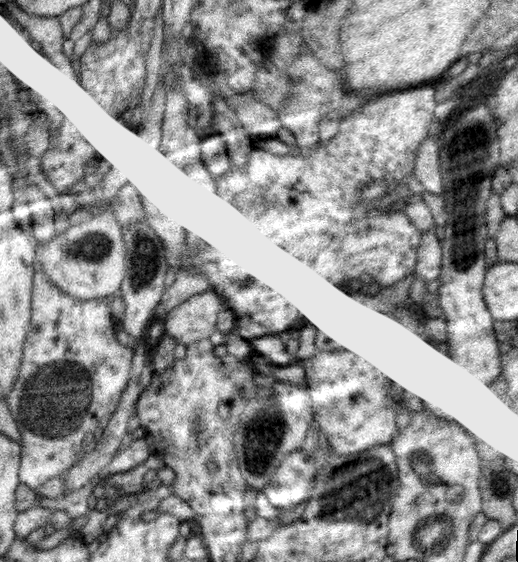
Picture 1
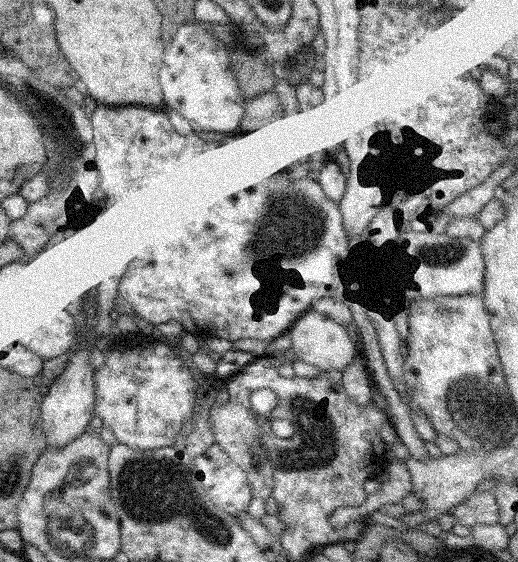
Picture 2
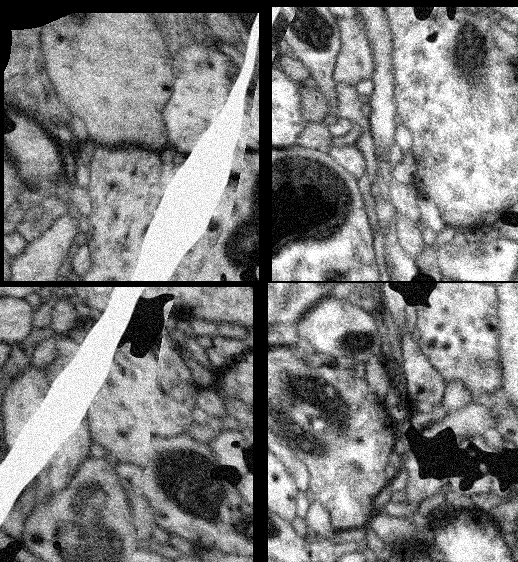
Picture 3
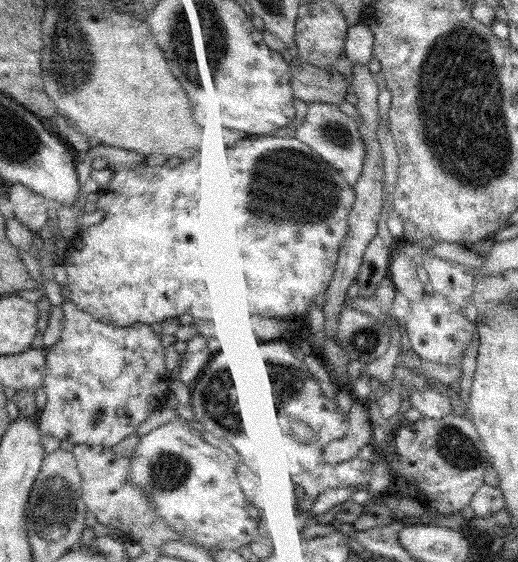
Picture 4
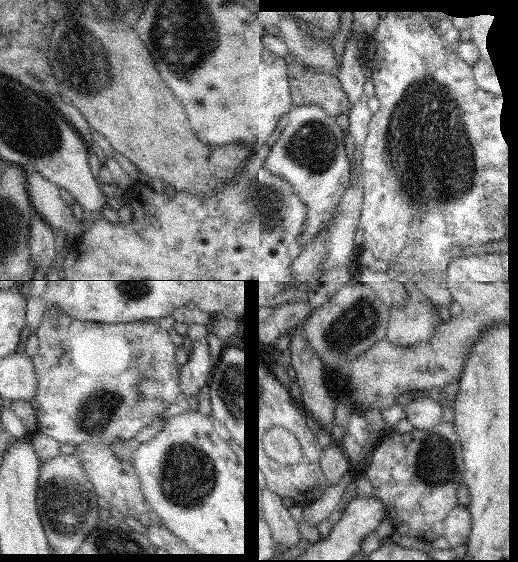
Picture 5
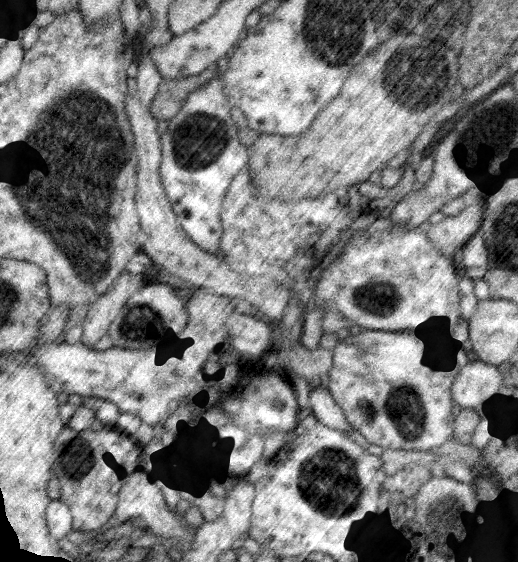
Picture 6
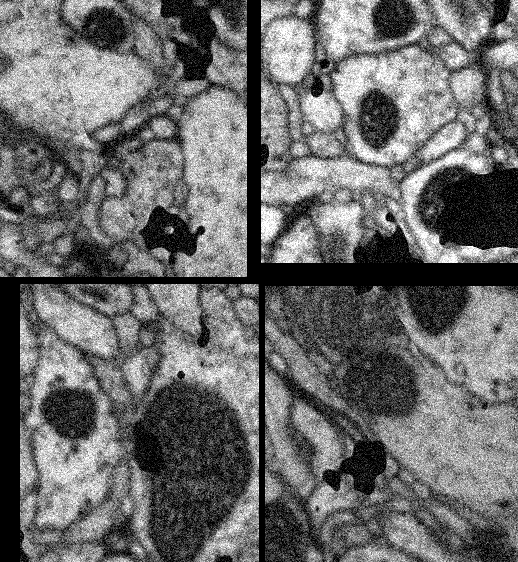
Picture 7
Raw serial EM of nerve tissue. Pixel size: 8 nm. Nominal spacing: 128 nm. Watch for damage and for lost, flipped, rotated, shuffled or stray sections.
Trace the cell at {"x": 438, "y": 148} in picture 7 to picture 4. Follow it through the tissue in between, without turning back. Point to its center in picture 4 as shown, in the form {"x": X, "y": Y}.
{"x": 195, "y": 358}

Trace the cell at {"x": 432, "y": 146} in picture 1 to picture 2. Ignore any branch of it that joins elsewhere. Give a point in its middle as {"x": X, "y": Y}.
{"x": 44, "y": 218}

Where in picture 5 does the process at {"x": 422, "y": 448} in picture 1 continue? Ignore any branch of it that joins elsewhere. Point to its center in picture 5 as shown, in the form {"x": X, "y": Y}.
{"x": 65, "y": 496}

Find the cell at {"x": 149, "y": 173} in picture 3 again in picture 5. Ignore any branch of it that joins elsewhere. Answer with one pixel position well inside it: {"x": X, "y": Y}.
{"x": 224, "y": 256}

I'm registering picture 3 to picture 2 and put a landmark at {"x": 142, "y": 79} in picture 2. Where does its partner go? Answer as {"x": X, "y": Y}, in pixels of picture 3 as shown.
{"x": 144, "y": 108}

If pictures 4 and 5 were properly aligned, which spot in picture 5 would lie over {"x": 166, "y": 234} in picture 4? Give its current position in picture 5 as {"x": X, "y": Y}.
{"x": 176, "y": 249}

